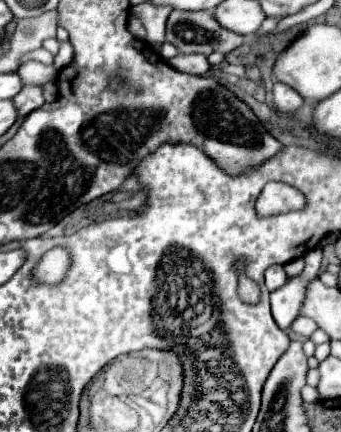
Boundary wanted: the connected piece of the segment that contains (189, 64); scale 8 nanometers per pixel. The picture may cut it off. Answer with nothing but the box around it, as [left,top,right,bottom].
[168,53,210,75]

